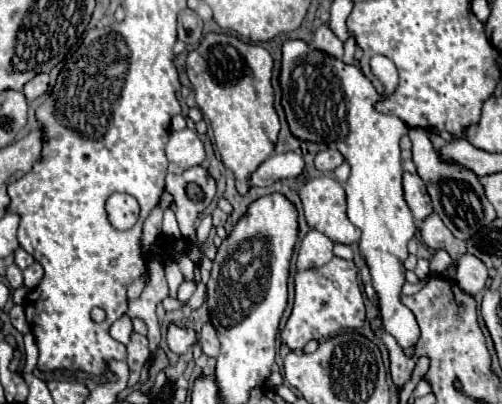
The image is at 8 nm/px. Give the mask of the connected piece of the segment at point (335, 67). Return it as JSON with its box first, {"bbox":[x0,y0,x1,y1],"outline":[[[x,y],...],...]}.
{"bbox":[279,40,419,356],"outline":[[[301,40],[283,44],[279,82],[283,88],[281,104],[291,132],[301,140],[333,144],[349,162],[351,173],[344,186],[347,216],[363,232],[359,252],[367,262],[371,284],[379,298],[383,330],[397,340],[405,356],[411,356],[419,340],[419,326],[413,312],[401,302],[401,286],[405,284],[403,262],[409,256],[407,244],[415,236],[417,226],[403,198],[399,150],[399,138],[407,134],[409,128],[397,116],[385,116],[375,110],[375,102],[379,102],[381,96],[357,66],[311,50]]]}

